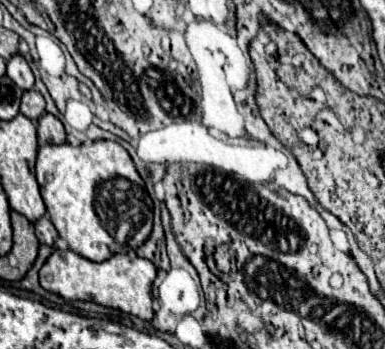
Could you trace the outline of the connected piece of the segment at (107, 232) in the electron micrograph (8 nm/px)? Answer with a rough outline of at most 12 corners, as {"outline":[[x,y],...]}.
{"outline":[[121,144],[39,146],[69,248],[103,262],[149,236],[153,204]]}

